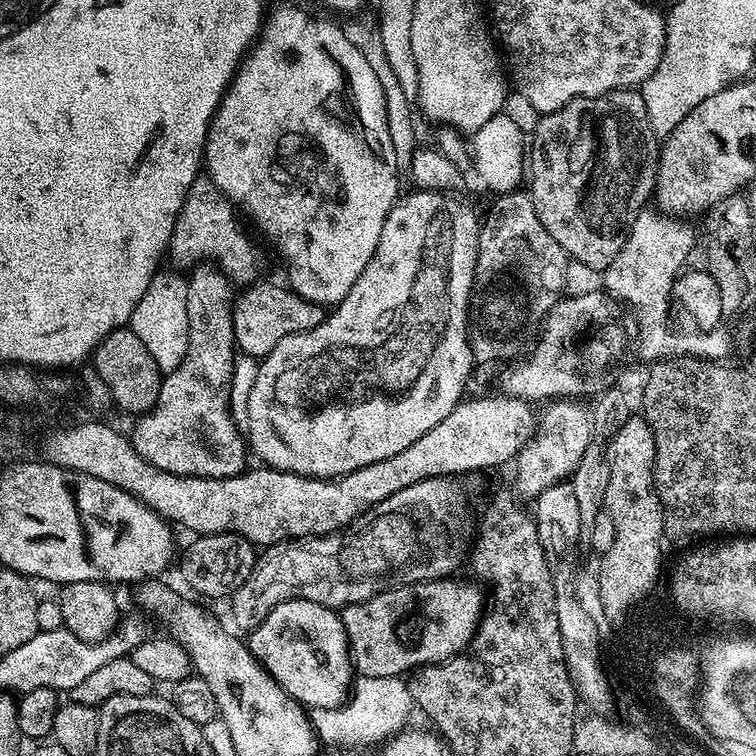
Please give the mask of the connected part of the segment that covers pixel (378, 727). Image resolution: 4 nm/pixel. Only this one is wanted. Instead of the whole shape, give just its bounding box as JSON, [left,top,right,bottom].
[310,677,414,744]

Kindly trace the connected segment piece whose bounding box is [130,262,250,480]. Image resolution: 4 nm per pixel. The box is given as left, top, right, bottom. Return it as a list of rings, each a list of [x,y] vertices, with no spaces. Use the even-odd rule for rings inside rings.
[[[204,262],[195,269],[193,276],[187,277],[186,306],[189,310],[189,348],[180,365],[161,379],[158,402],[149,412],[143,413],[140,420],[130,431],[134,450],[154,466],[164,468],[179,476],[209,476],[226,478],[238,476],[245,471],[244,464],[250,457],[250,448],[246,443],[241,425],[232,417],[229,404],[231,398],[232,372],[235,370],[235,358],[238,353],[234,338],[232,305],[234,303],[233,281],[218,270],[212,262]]]

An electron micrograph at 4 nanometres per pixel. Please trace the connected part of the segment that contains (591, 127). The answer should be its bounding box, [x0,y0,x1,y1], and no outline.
[530,88,661,270]

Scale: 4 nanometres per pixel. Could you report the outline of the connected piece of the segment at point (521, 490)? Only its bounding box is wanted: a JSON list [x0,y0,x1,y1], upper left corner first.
[515,398,594,498]

